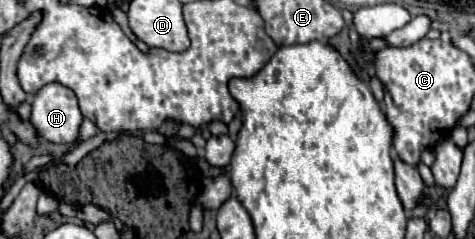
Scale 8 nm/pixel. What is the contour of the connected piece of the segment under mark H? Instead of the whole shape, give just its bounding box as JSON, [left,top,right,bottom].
[31,83,83,143]

